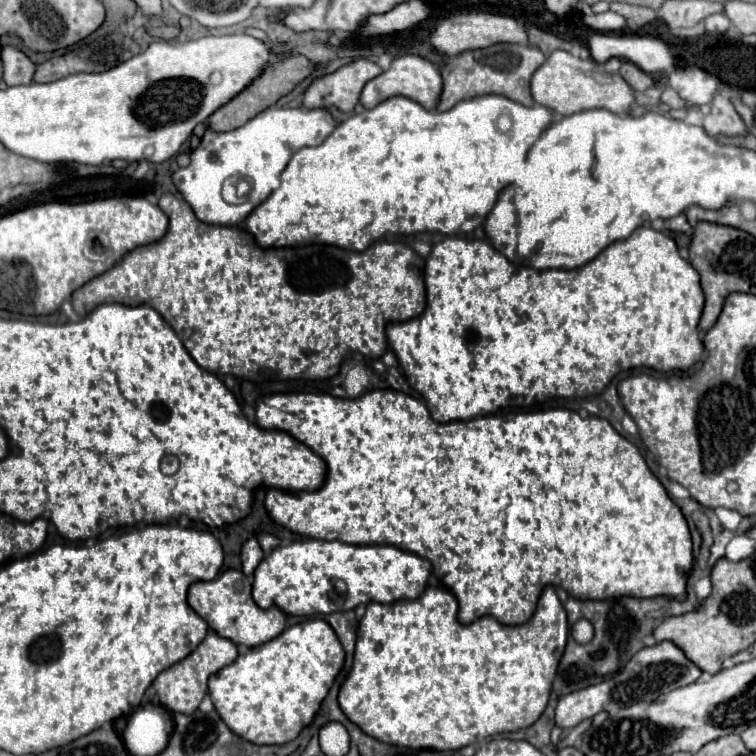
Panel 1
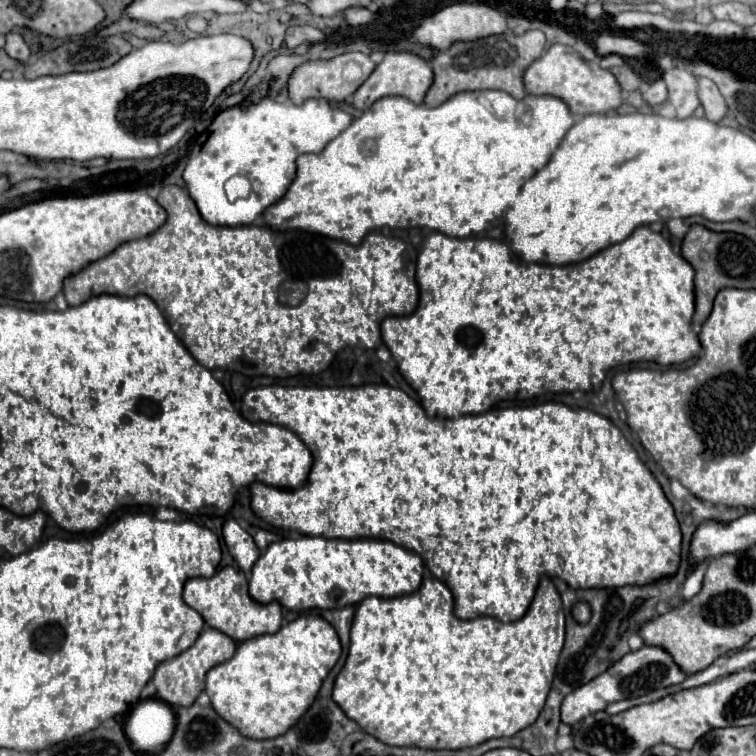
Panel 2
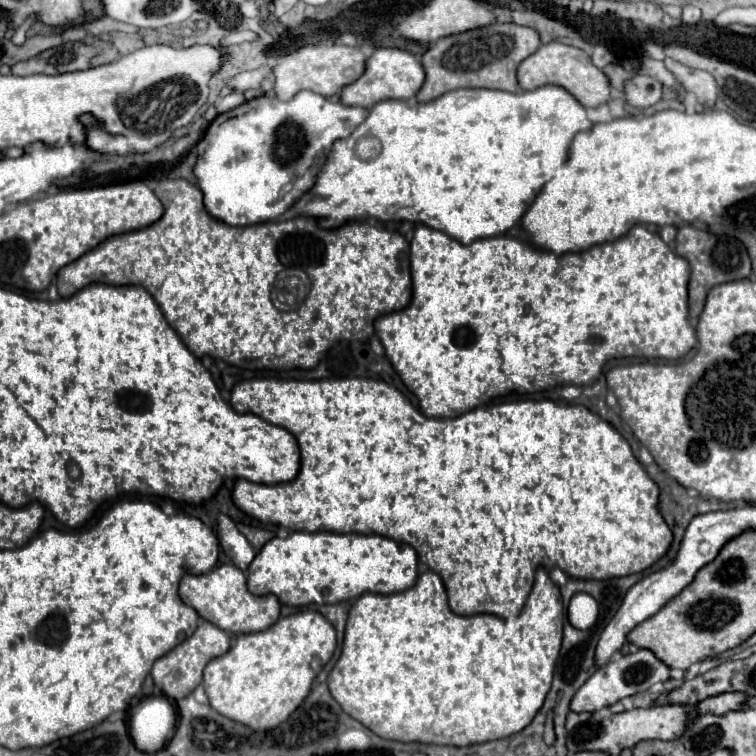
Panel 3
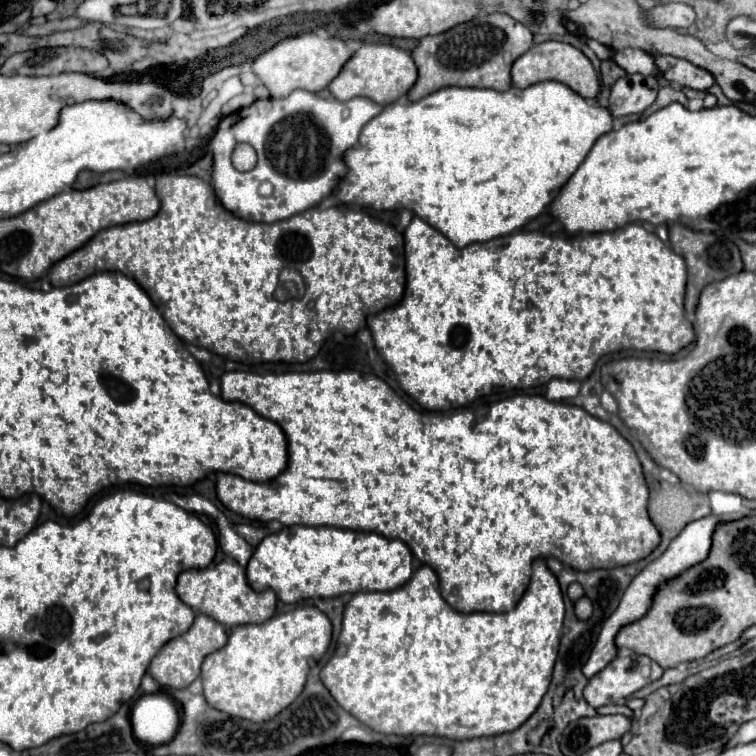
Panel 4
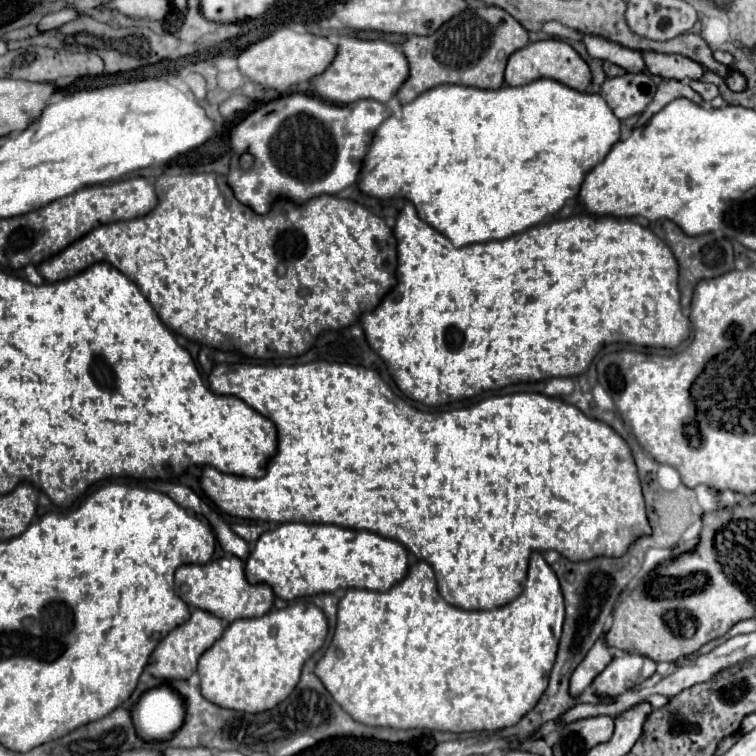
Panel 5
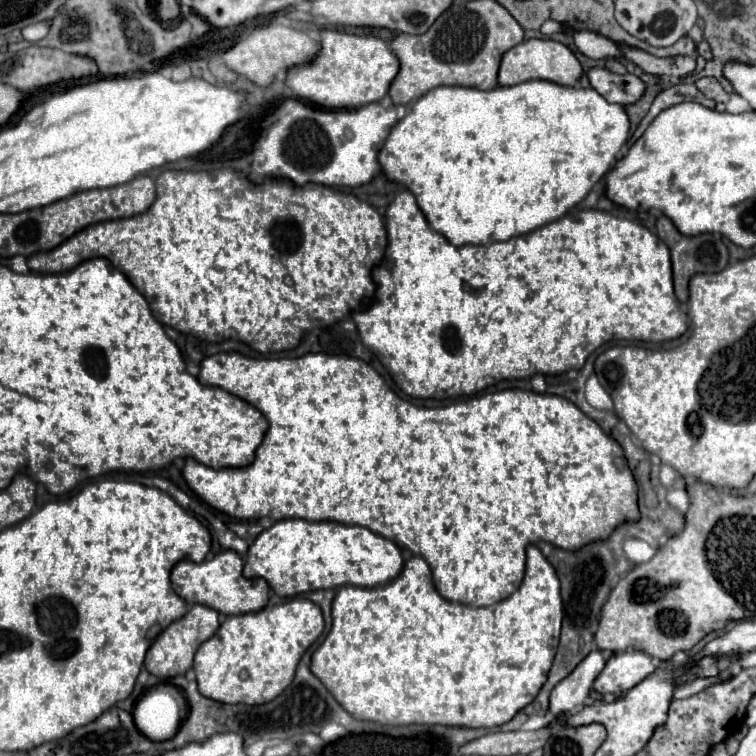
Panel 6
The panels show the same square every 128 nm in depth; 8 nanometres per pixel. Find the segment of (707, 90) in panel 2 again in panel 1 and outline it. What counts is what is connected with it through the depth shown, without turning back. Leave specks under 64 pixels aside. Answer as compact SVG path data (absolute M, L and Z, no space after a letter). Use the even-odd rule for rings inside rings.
M722 94L712 100L712 112L704 118L704 130L710 136L722 134L728 138L748 134L748 128L744 128L744 120L740 120L740 114L736 112L734 104Z

